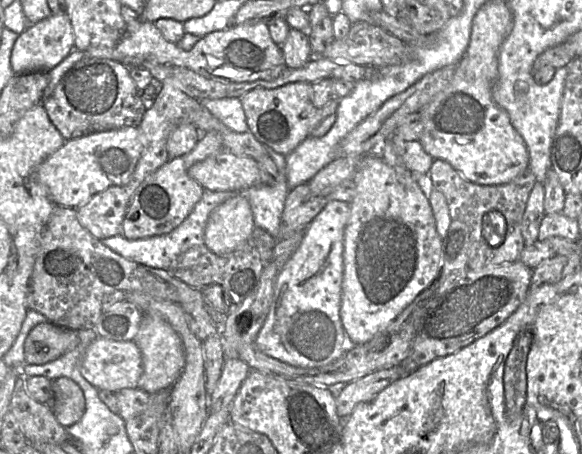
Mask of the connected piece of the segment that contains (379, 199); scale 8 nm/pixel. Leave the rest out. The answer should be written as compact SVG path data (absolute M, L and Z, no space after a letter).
M366 155L353 181L356 194L344 231L340 318L352 342L361 345L385 332L437 280L443 266L443 239L437 232L429 198L407 168L394 169L378 155Z

